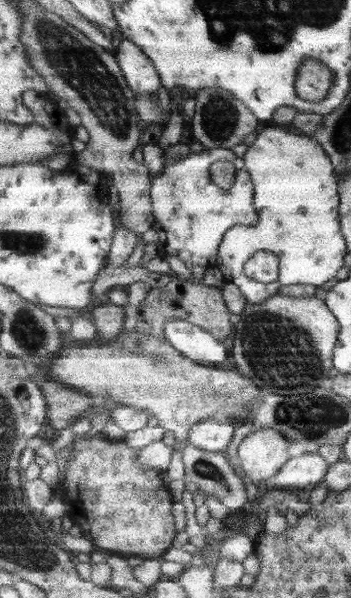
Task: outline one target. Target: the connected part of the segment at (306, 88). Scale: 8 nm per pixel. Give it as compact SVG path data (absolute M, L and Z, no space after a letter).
M303 59L295 75L295 91L303 100L319 102L325 98L327 90L331 89L333 76L333 71L315 59Z

